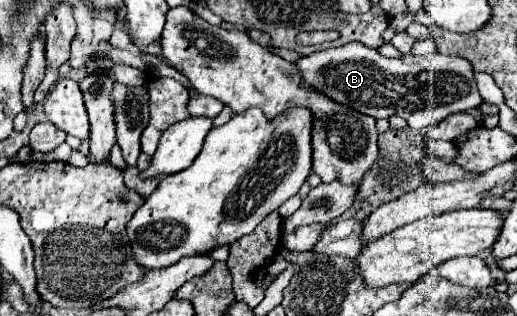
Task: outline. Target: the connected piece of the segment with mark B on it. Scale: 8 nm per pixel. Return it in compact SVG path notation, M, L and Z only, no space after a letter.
M350 42L340 48L330 48L302 56L296 60L296 68L304 84L338 104L352 106L372 118L400 116L414 130L426 130L438 124L442 118L454 112L464 112L482 104L476 88L474 68L462 56L430 54L402 58L384 58L378 50Z

